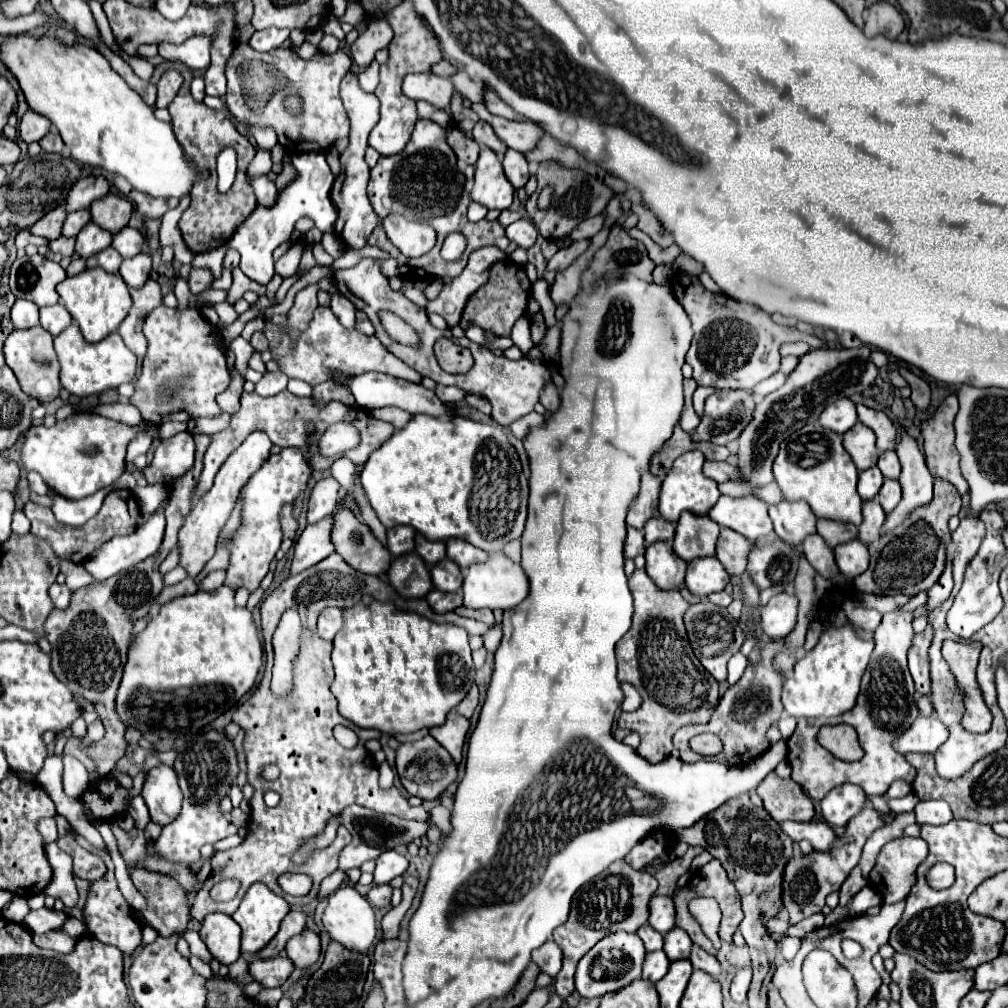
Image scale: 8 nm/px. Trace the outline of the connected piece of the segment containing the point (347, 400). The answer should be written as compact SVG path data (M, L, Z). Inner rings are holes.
M324 381L324 383L316 385L314 391L312 391L312 399L320 401L320 405L324 405L324 401L340 401L344 405L358 407L354 397L348 393L348 389L340 387L338 383L332 383L332 381Z

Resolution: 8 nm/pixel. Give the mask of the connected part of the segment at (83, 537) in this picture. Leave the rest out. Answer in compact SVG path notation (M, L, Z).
M126 489L122 491L112 491L106 495L104 499L104 505L102 509L98 511L98 515L94 519L90 519L88 523L84 523L82 527L68 527L68 525L58 525L54 519L52 523L46 523L44 515L48 513L48 509L42 509L42 507L34 507L32 505L32 513L28 515L32 519L32 535L48 541L54 549L54 553L58 557L64 557L64 559L70 559L74 563L84 563L94 549L98 549L104 541L112 539L114 535L128 535L132 533L132 529L136 527L136 515L134 511L138 511L138 501L134 499L132 493L128 493Z

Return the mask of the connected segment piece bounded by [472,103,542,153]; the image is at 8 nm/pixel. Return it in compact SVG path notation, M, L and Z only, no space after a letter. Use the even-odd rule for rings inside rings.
M472 103L472 109L478 113L482 121L490 123L496 135L514 151L528 153L536 147L538 139L542 137L542 129L532 121L510 121L510 119L492 115L484 103Z

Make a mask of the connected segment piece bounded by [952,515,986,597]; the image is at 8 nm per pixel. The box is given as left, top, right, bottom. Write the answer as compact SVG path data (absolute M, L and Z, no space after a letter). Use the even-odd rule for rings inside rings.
M964 517L960 521L960 527L952 533L952 565L954 565L954 589L952 589L952 597L954 593L960 589L960 579L964 577L964 569L968 565L968 561L976 555L976 551L980 549L980 541L984 539L984 523L980 519L974 517Z

